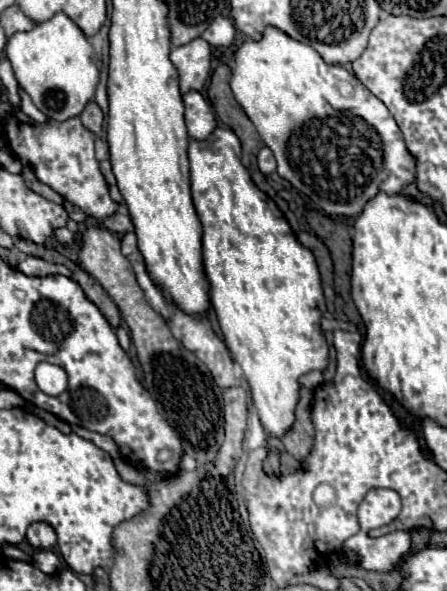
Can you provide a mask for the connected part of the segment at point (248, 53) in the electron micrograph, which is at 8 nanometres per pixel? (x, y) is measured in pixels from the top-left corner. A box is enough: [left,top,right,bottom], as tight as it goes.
[231,27,415,217]

